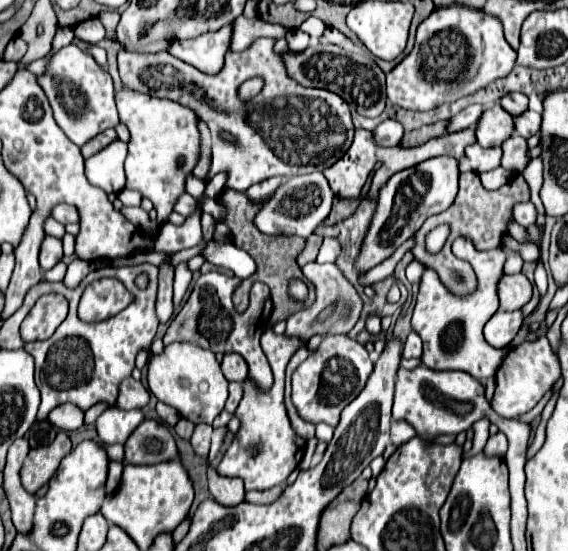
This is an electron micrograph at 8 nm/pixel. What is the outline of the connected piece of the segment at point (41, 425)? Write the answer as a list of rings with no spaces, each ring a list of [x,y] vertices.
[[[43,420],[43,422],[35,422],[31,426],[31,430],[27,432],[27,440],[29,440],[31,448],[37,448],[37,446],[45,446],[45,444],[53,442],[55,434],[57,434],[57,428],[49,420]]]

